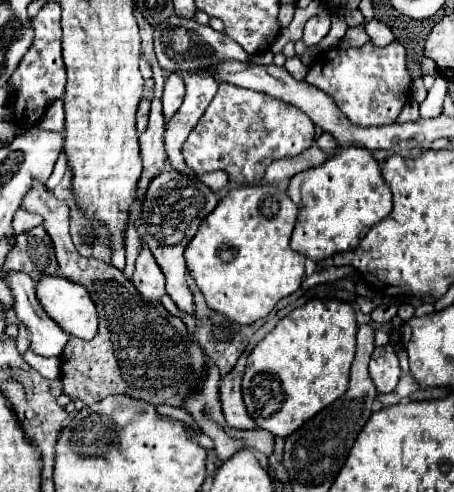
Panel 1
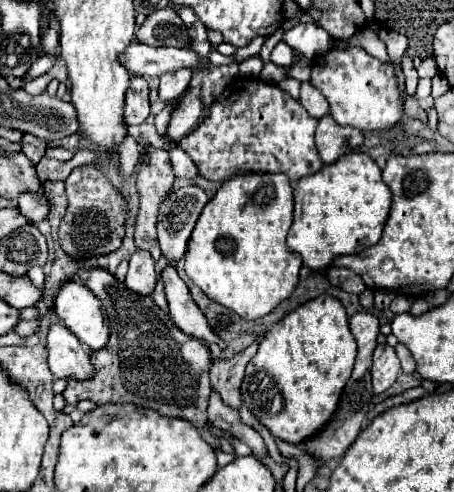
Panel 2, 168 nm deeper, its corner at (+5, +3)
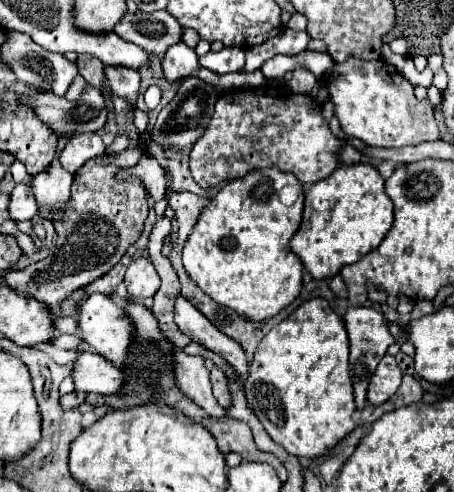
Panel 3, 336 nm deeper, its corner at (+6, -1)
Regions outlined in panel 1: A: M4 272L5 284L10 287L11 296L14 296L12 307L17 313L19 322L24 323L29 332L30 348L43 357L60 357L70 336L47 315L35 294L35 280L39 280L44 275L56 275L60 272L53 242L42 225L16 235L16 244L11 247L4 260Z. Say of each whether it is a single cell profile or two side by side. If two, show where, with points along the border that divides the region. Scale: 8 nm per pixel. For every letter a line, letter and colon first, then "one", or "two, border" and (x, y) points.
A: two, border (5, 273), (10, 270), (21, 270), (34, 281)

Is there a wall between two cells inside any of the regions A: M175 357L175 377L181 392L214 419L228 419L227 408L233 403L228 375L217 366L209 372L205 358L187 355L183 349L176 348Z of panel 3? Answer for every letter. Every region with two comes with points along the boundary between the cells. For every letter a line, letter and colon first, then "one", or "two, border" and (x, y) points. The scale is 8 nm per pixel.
A: two, border (210, 372), (209, 378), (214, 398), (226, 409)

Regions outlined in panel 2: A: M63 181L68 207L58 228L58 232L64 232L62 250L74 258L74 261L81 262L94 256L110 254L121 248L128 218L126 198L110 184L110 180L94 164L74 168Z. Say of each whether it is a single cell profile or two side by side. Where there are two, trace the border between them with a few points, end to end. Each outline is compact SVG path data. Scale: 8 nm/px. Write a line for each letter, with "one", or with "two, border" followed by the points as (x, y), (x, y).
A: one

